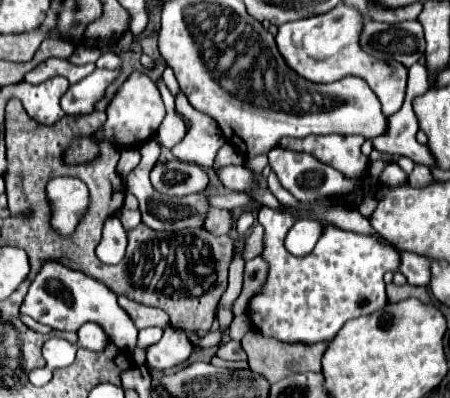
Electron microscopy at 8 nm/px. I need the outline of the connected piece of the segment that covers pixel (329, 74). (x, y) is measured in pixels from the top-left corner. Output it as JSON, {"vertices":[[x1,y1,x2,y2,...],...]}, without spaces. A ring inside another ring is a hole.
{"vertices":[[339,4,325,14,297,20,297,22,287,22,279,26,275,42,277,42,277,50,281,52,289,68,293,68,293,72,297,72,301,78,309,82,329,84,347,74,361,76,379,98,381,110,385,112,385,116,391,116,403,104,405,86,407,86,407,68,403,64,377,60,361,52,359,48,361,26,363,26,363,18,357,12,357,8]]}

